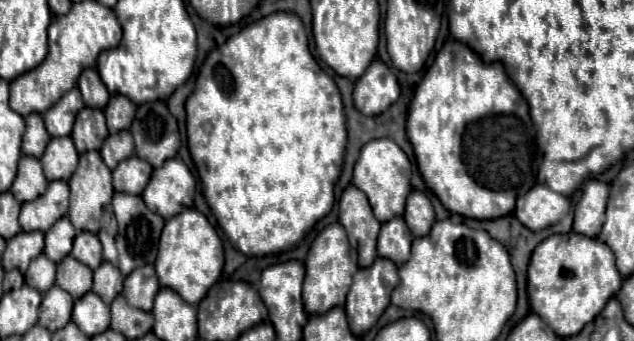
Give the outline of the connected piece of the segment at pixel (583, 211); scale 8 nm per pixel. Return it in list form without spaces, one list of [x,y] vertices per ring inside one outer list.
[[[591,179],[583,187],[583,195],[575,207],[575,221],[573,221],[573,231],[587,235],[587,237],[597,237],[603,223],[605,223],[605,207],[607,207],[607,197],[609,197],[609,185],[601,183],[597,179]]]

